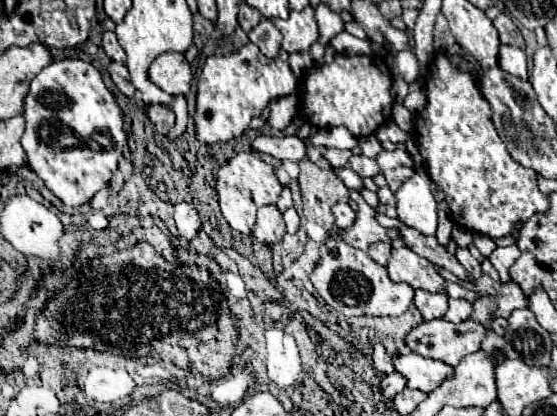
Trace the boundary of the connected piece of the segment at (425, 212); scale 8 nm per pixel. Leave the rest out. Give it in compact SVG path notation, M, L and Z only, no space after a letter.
M415 173L405 179L395 191L399 219L421 231L423 235L435 235L437 231L437 203L431 193L431 181L425 175Z

